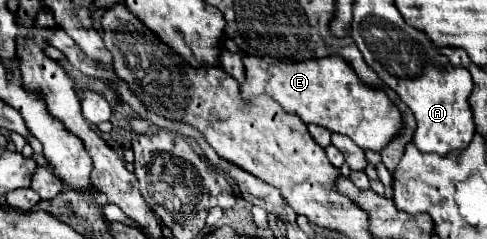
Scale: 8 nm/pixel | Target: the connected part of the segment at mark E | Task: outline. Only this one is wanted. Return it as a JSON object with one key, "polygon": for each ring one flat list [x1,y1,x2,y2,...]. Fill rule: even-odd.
{"polygon":[[338,54,324,56,322,60,304,62,278,62,268,64,256,56,244,56,246,80,240,86,246,100,266,94,274,98,284,110,296,112,306,124,324,126,330,132,348,136,362,150,382,152,390,140,404,130,404,120,396,104,386,92,364,84,354,68]]}

